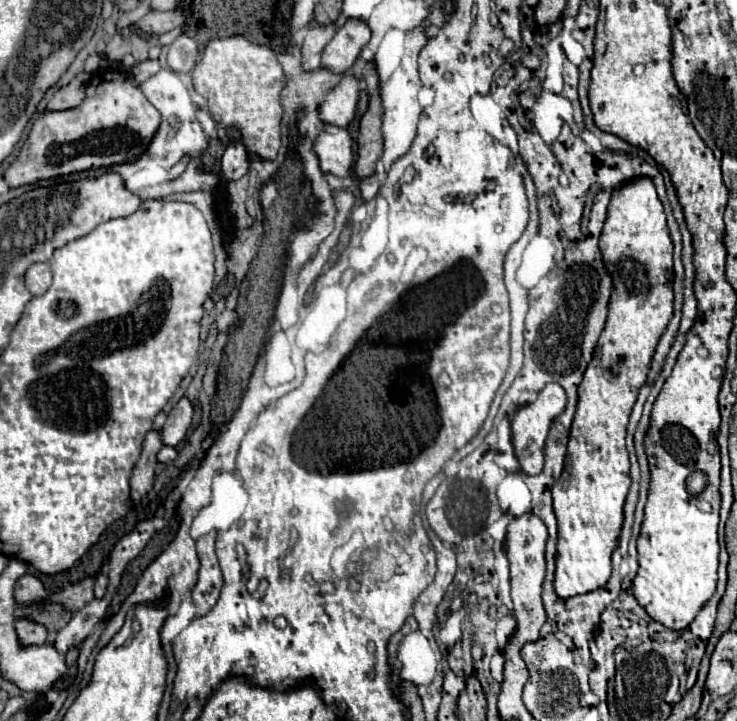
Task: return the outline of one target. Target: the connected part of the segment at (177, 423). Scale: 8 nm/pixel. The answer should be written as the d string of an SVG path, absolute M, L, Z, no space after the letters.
M181 398L171 414L167 416L167 422L161 430L161 440L167 446L177 446L186 437L193 419L193 405L187 398Z

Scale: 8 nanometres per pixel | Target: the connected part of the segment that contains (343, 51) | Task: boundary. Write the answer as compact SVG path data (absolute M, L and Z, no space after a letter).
M347 20L325 46L321 66L333 74L343 74L357 60L361 48L367 44L371 30L361 20Z

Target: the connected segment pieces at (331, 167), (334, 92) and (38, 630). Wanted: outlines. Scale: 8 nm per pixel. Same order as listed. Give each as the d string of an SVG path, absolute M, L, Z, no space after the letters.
M331 128L321 132L313 142L313 150L323 172L331 172L335 176L353 174L353 142L345 128Z
M343 76L341 82L331 88L319 104L319 118L327 126L347 126L355 116L357 98L359 82L353 76Z
M19 618L15 622L15 628L17 628L17 634L19 634L19 640L23 644L43 644L47 640L47 628L43 624L37 624L33 620L27 620L27 618Z

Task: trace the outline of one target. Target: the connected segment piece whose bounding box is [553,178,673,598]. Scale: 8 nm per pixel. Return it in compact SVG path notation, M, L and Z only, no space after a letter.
M633 178L613 190L599 246L605 258L605 268L613 278L613 294L609 296L609 318L597 340L581 386L577 386L577 410L569 432L565 466L561 478L553 484L553 512L557 518L555 592L559 598L593 592L605 586L611 576L611 552L617 546L623 524L623 502L631 486L625 428L629 422L629 412L637 400L637 390L647 380L655 344L673 316L673 242L669 238L665 212L651 178Z

